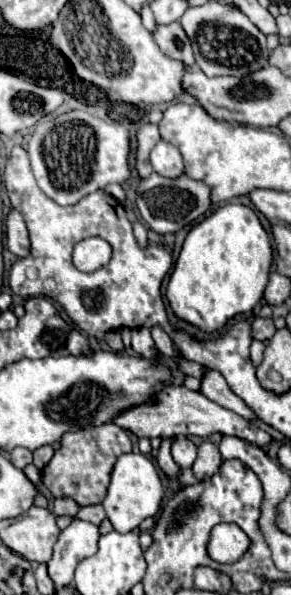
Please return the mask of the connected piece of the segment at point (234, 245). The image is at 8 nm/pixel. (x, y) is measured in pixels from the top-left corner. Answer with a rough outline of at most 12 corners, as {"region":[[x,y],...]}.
{"region":[[249,206],[191,228],[173,314],[203,332],[251,312],[273,250]]}

